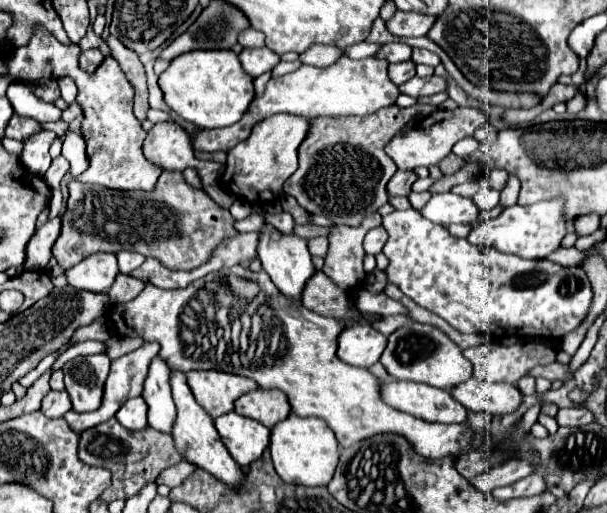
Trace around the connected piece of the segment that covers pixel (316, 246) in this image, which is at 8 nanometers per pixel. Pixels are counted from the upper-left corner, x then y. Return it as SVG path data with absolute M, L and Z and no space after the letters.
M313 238L313 240L309 240L307 242L309 244L309 252L313 254L313 256L325 256L327 254L327 238Z

